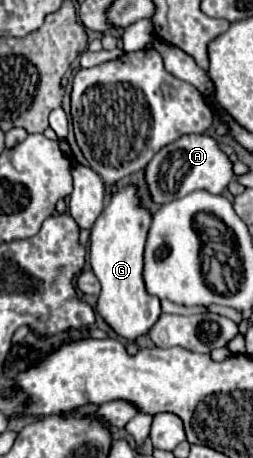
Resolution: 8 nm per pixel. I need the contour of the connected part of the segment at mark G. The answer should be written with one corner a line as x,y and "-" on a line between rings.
126,185
112,195
102,213
102,219
96,221
90,237
90,265
102,285
96,309
118,335
130,341
148,333
160,317
160,299
146,291
142,279
144,245
150,223
152,213
150,209
142,207
138,187

